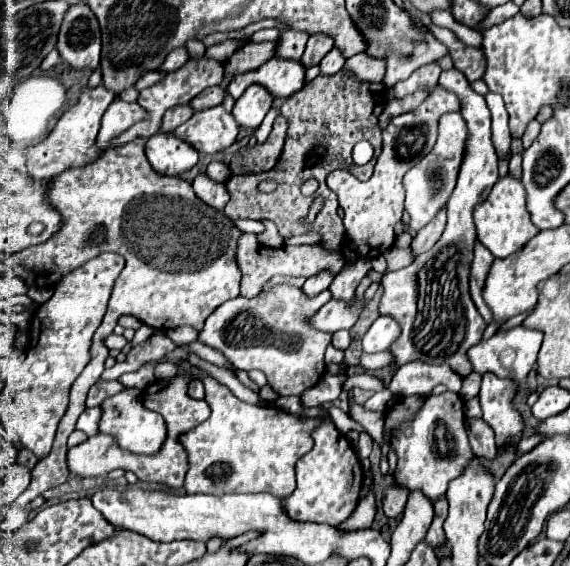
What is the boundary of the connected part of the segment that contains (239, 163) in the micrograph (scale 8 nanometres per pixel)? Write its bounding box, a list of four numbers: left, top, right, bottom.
[230,115,288,175]

